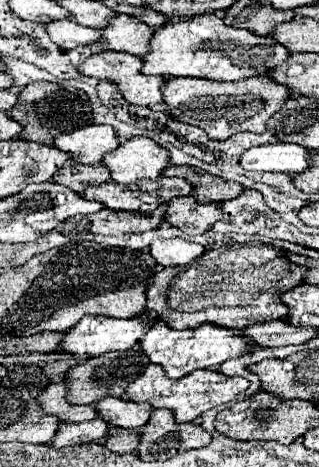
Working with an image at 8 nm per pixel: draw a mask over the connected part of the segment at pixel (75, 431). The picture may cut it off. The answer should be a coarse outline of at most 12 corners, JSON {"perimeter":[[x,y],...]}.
{"perimeter":[[101,418],[63,422],[55,438],[55,448],[97,442],[109,426]]}

